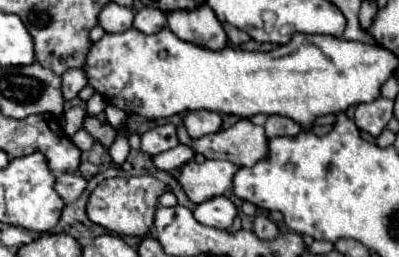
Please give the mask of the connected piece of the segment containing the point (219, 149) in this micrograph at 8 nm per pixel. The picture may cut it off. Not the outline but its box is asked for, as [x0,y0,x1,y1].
[177,118,269,168]

